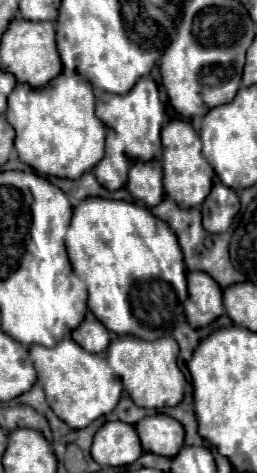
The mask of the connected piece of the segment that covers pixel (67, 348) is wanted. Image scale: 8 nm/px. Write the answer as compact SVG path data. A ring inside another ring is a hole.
M71 338L61 340L61 344L53 348L31 346L29 358L35 364L37 382L43 384L51 410L73 430L87 428L99 416L109 414L121 398L123 392L121 378L113 372L113 368L109 368L105 354L85 352Z

